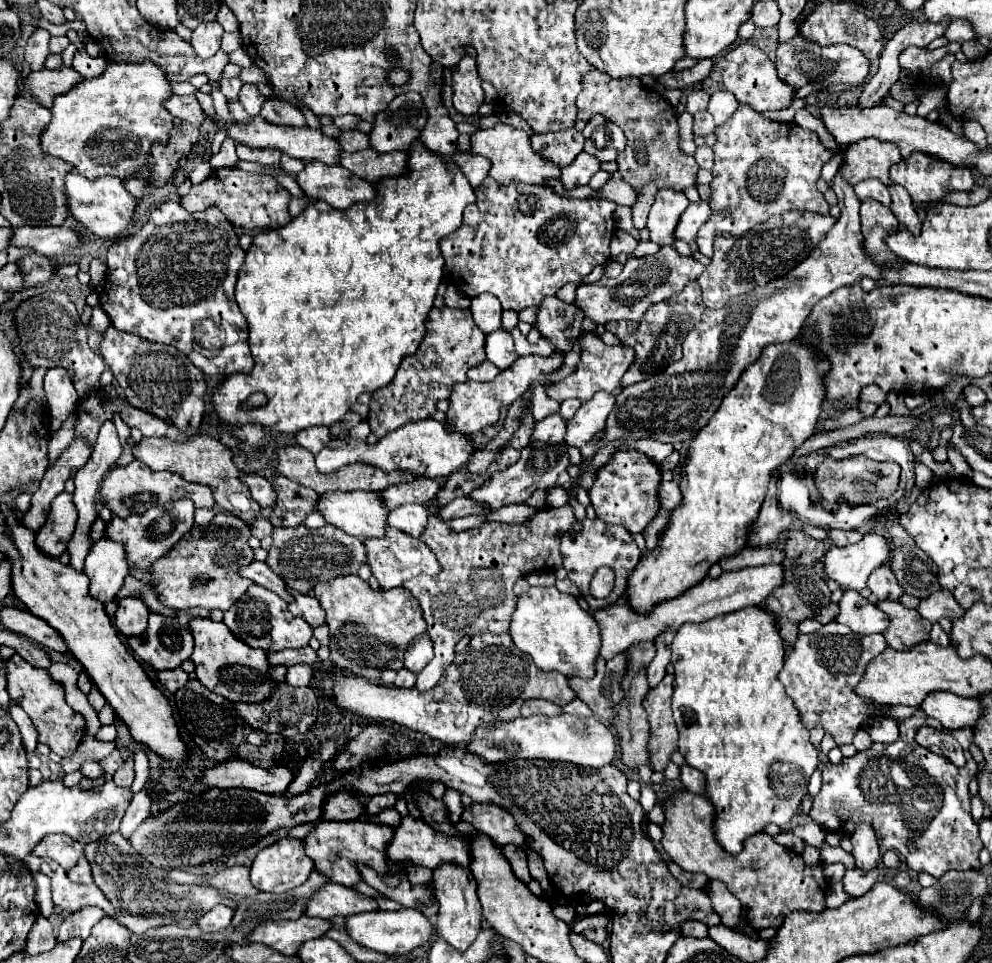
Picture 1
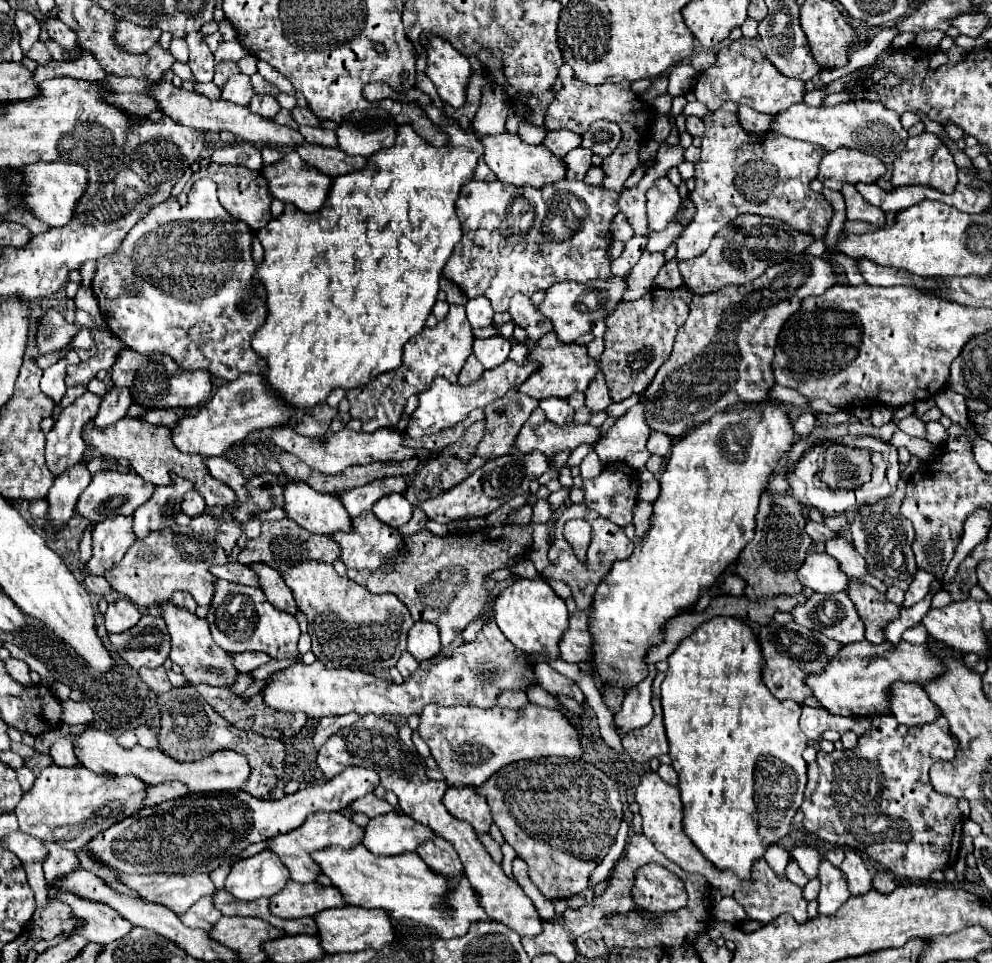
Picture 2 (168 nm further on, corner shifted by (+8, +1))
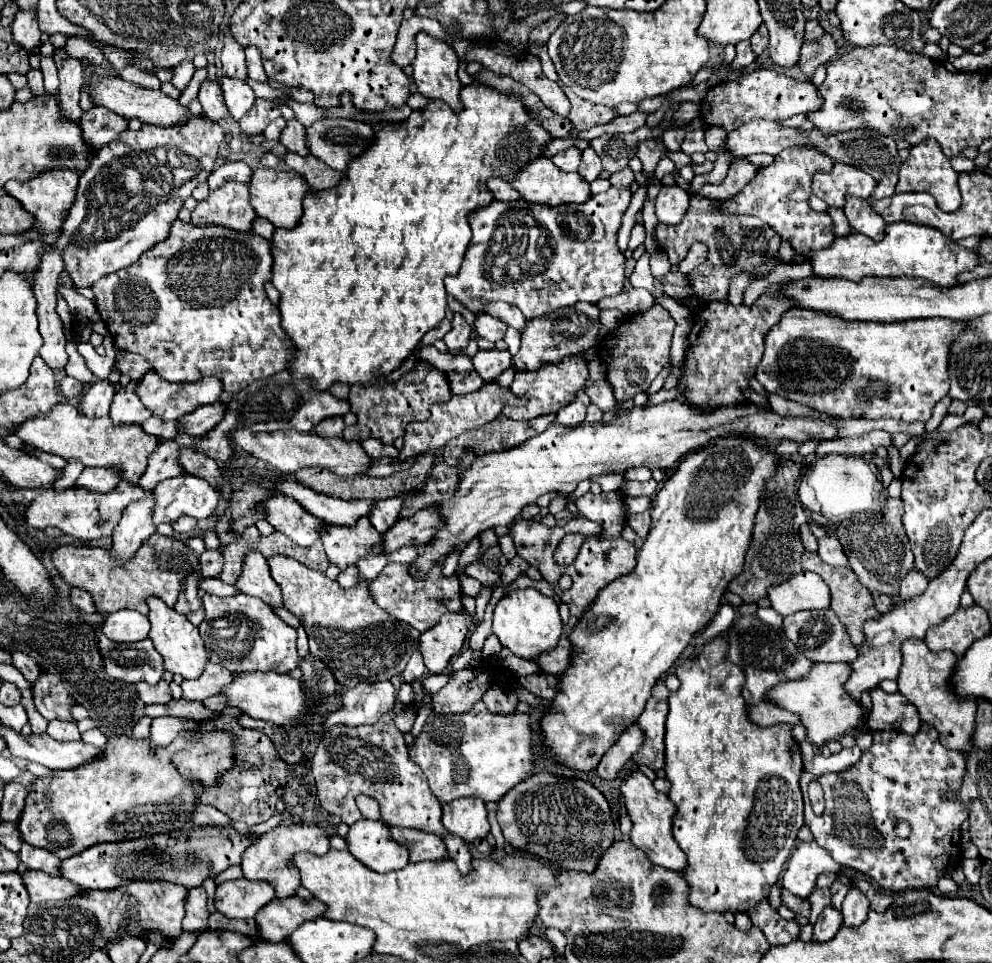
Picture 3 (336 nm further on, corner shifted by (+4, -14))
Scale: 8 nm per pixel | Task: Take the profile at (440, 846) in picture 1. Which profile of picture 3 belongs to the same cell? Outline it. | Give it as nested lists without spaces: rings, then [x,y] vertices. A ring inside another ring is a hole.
[[[358,820],[346,834],[348,852],[374,872],[390,872],[408,864],[408,850],[392,840],[380,820]]]

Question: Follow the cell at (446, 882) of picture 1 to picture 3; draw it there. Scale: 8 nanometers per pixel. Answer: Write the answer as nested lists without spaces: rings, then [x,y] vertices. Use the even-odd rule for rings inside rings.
[[[390,828],[390,832],[398,844],[408,848],[410,862],[424,862],[424,860],[436,860],[448,856],[446,846],[434,834],[414,828]]]

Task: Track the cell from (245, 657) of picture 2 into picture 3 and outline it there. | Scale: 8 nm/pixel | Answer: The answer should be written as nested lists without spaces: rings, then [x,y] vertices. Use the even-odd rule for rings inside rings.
[[[208,662],[202,676],[198,676],[196,680],[184,680],[180,684],[182,688],[182,700],[204,700],[208,696],[220,694],[220,690],[230,684],[232,680],[232,672],[228,672],[226,668]]]

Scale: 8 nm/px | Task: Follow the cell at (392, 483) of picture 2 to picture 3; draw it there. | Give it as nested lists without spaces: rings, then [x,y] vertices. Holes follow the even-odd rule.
[[[288,476],[276,478],[274,484],[278,492],[294,498],[302,508],[306,508],[306,512],[324,520],[326,524],[338,524],[338,526],[356,524],[358,518],[368,516],[374,504],[372,500],[342,500],[342,498],[326,496],[306,488],[304,484]]]

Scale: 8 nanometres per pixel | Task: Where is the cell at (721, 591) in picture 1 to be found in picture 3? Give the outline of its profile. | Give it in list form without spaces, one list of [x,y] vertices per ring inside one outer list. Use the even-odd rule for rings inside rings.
[[[562,636],[560,642],[556,644],[556,648],[552,648],[550,652],[542,652],[542,656],[536,656],[534,662],[546,674],[564,672],[570,664],[570,640],[566,636]]]

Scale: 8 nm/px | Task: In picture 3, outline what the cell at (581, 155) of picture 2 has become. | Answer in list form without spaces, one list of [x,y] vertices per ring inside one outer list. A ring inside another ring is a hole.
[[[592,146],[584,148],[582,150],[582,164],[580,164],[580,170],[578,170],[586,182],[592,182],[598,178],[598,174],[602,172],[602,164],[600,164],[600,158],[598,154],[594,152]]]

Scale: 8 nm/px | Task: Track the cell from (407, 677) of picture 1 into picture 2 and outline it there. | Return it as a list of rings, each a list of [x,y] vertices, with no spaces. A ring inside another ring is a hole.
[[[404,651],[400,661],[398,661],[398,665],[396,665],[396,669],[400,671],[402,677],[410,677],[410,673],[414,673],[414,669],[418,669],[418,661],[410,653]]]

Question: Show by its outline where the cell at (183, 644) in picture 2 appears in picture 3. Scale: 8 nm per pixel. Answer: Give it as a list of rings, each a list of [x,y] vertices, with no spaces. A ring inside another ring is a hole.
[[[150,596],[146,598],[146,604],[150,608],[148,620],[152,624],[152,630],[148,638],[154,642],[154,648],[164,658],[164,670],[172,674],[180,674],[182,678],[198,678],[202,674],[204,664],[208,662],[208,652],[204,648],[204,642],[198,634],[198,628],[182,614],[178,614],[174,608],[168,608],[160,598]]]

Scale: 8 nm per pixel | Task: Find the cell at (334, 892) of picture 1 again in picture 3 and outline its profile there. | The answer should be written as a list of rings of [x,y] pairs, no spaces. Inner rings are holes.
[[[274,898],[262,910],[258,910],[258,916],[254,918],[258,926],[258,936],[266,942],[282,942],[306,920],[320,918],[324,910],[326,906],[316,898]]]

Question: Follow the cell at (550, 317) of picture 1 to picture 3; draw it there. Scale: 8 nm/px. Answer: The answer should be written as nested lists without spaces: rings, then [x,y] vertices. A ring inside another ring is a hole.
[[[494,302],[494,304],[486,304],[486,314],[502,320],[506,326],[512,326],[516,330],[522,330],[526,324],[526,318],[522,316],[522,312],[516,306],[510,306],[506,302]]]

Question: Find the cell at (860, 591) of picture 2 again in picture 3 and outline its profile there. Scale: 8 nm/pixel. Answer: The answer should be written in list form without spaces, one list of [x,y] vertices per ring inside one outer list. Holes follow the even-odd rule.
[[[804,552],[802,556],[802,568],[808,570],[808,572],[816,572],[830,588],[830,610],[838,616],[838,620],[844,624],[846,632],[850,634],[850,640],[854,646],[860,646],[864,642],[864,634],[862,634],[862,624],[874,616],[878,616],[878,612],[874,610],[874,604],[872,604],[872,594],[866,586],[862,586],[858,582],[858,578],[854,576],[854,572],[850,568],[834,568],[826,562],[822,562],[816,552]]]

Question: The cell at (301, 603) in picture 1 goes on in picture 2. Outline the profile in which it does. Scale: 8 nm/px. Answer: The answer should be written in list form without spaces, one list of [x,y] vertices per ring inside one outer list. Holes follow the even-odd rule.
[[[254,565],[252,567],[256,571],[256,575],[260,577],[260,583],[262,583],[262,591],[266,593],[266,599],[276,607],[276,609],[282,609],[286,613],[292,613],[296,615],[300,609],[294,601],[294,595],[290,593],[290,587],[282,581],[282,575],[278,571],[274,571],[272,567],[268,565]]]

